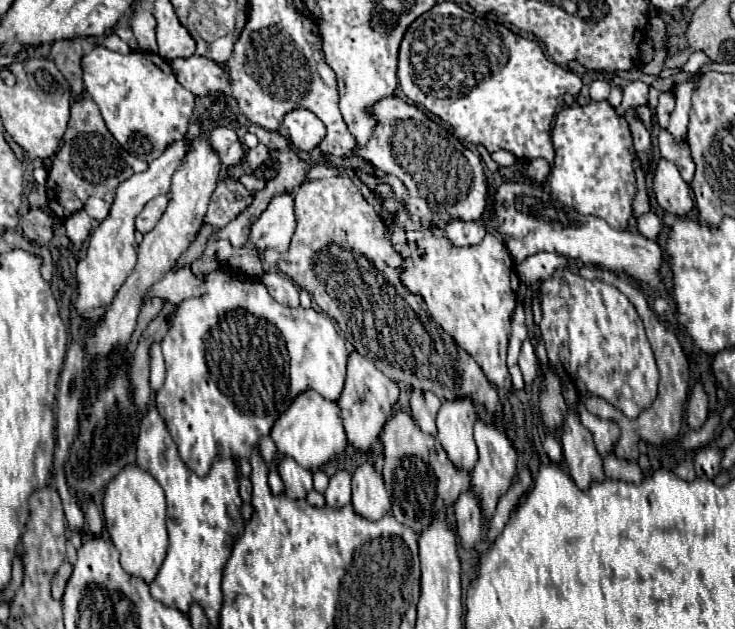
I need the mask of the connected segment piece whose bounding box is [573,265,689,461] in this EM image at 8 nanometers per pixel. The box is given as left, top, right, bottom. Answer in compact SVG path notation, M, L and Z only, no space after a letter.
M573 265L573 271L577 275L583 275L587 279L599 279L599 281L605 281L613 287L617 287L631 303L633 307L637 309L643 325L645 325L645 331L647 331L647 337L649 337L649 343L651 343L651 349L655 353L655 359L657 359L657 367L659 367L659 373L661 373L661 381L659 381L659 395L657 399L653 401L651 407L647 407L637 419L629 419L625 417L617 408L607 403L600 397L589 395L585 399L585 407L589 409L589 413L597 415L599 419L611 419L619 425L621 429L621 435L619 435L619 441L615 445L615 453L617 457L621 459L627 459L627 461L637 461L637 441L639 439L645 439L647 443L651 443L653 447L663 447L665 443L671 443L679 437L679 431L681 431L681 421L683 421L683 407L685 407L685 401L687 401L687 391L689 391L689 363L687 363L687 357L683 353L683 347L677 339L675 333L671 333L665 325L661 325L661 321L657 319L657 315L653 313L653 309L649 307L647 299L643 297L643 293L635 287L631 287L629 283L625 283L623 279L617 277L617 273L611 273L611 271L605 271L601 267L593 267L593 265Z

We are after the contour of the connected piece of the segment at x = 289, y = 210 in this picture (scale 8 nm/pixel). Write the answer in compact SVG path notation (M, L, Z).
M289 193L275 197L251 227L249 241L259 253L267 249L283 253L295 231L295 203Z

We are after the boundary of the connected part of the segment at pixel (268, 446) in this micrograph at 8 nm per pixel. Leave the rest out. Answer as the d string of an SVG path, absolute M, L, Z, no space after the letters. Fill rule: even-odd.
M267 435L265 439L261 439L261 441L259 441L259 447L261 447L261 455L263 455L263 459L265 459L267 463L275 459L277 447L275 447L275 441L273 441L269 435Z

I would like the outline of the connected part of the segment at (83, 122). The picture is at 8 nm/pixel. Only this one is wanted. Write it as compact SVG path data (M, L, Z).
M83 97L79 101L73 101L71 119L67 133L63 137L63 145L53 157L53 165L47 179L49 207L55 211L57 217L67 219L71 213L79 211L85 199L91 195L97 195L107 203L111 203L117 185L129 179L133 173L141 173L145 169L147 163L131 157L109 133L93 99Z

